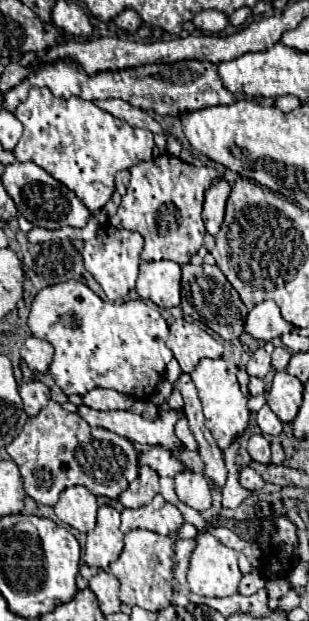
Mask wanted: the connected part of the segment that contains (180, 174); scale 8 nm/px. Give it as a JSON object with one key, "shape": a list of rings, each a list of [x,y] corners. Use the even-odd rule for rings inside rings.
{"shape":[[[169,154],[157,156],[149,162],[139,162],[129,172],[131,182],[127,186],[127,194],[109,222],[115,228],[135,230],[145,238],[141,260],[173,260],[177,264],[187,264],[203,246],[205,226],[201,220],[201,210],[205,192],[223,174],[215,168],[197,168]]]}

